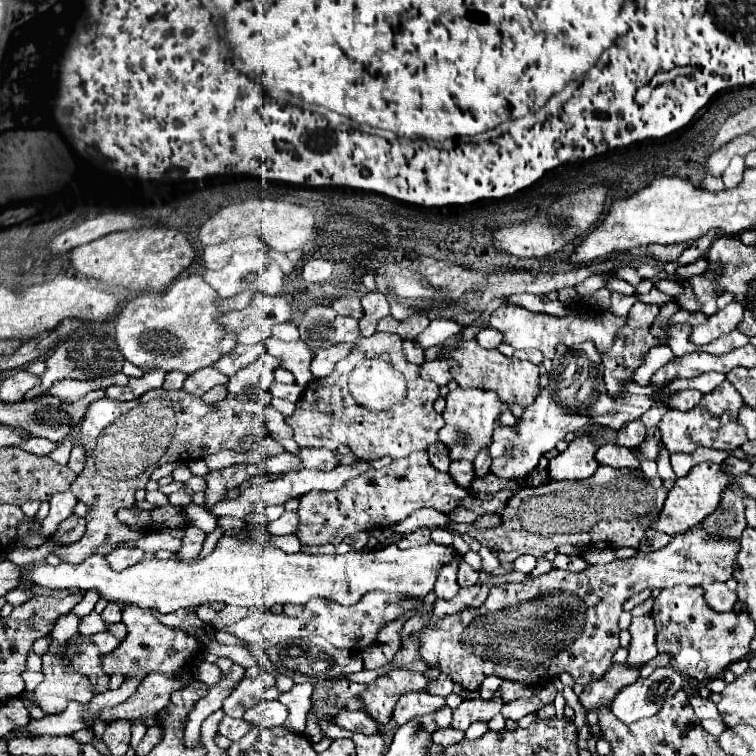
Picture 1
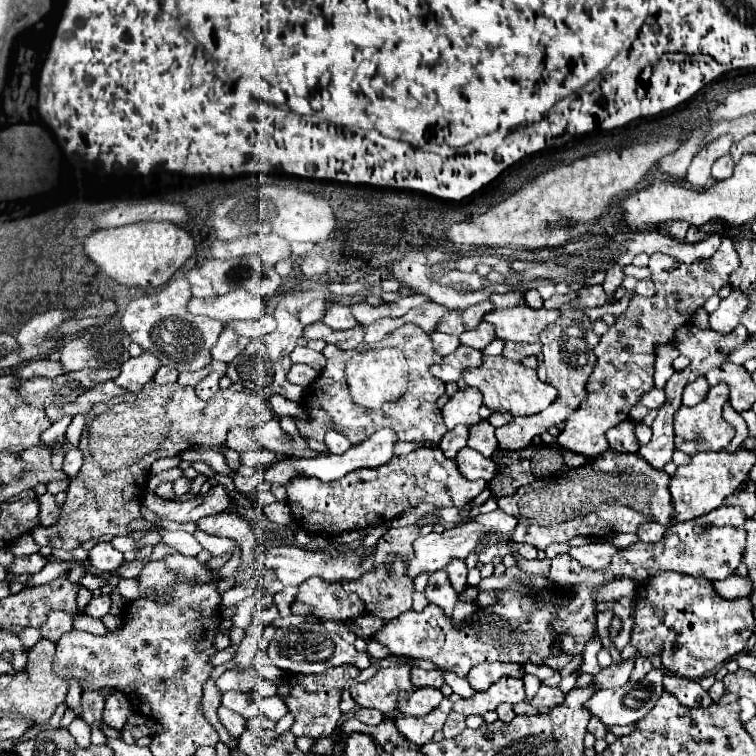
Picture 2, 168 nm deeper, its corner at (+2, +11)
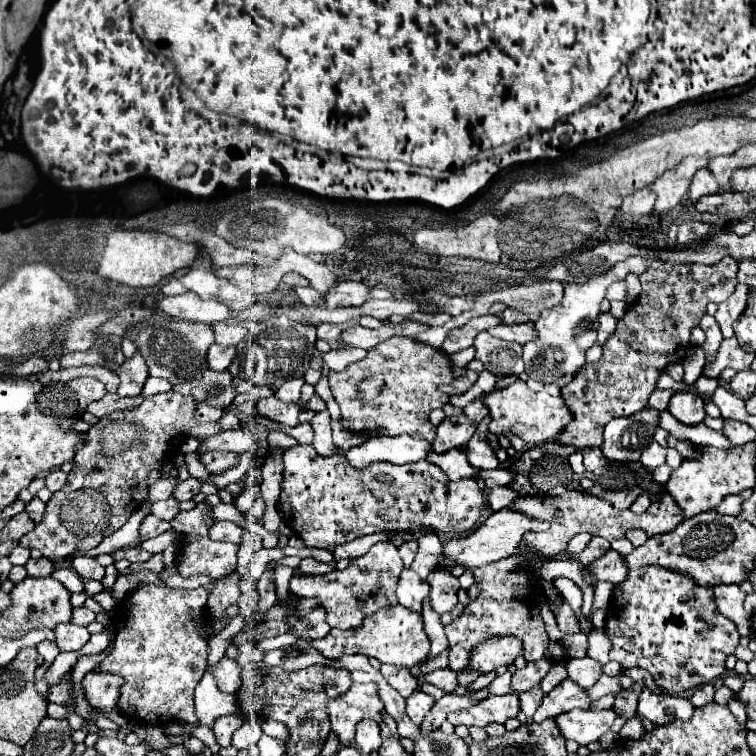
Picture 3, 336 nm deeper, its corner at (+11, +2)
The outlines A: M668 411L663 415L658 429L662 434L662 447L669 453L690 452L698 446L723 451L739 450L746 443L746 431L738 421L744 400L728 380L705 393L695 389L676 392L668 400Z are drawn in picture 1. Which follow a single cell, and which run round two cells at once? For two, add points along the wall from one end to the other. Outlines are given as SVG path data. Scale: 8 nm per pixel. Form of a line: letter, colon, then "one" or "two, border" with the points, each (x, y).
A: two, border (703, 393), (698, 402), (688, 410), (668, 408)

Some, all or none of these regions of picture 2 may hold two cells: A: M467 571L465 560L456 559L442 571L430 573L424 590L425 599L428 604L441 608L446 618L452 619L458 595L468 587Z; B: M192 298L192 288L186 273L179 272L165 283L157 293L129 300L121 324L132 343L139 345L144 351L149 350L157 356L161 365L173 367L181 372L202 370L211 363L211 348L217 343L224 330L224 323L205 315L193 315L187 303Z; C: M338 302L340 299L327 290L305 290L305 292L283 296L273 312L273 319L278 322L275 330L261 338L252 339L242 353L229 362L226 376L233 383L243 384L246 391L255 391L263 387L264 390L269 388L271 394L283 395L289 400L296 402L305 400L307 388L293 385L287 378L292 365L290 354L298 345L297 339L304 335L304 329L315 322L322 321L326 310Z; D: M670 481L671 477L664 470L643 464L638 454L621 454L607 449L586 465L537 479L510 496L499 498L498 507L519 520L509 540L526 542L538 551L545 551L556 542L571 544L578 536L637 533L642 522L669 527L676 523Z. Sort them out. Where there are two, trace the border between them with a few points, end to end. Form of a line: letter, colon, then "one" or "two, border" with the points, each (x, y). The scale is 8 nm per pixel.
A: two, border (444, 568), (449, 584), (458, 594)
B: one
C: one
D: one

